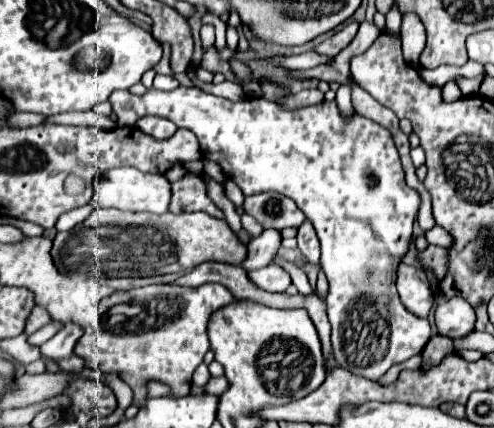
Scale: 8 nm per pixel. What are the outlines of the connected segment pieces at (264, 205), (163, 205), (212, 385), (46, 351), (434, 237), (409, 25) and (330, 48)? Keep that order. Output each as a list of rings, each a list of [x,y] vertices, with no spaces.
[[[263,192],[263,194],[247,196],[243,210],[251,214],[265,228],[275,228],[275,230],[299,228],[305,220],[297,204],[291,198],[281,196],[277,192]]]
[[[109,168],[107,176],[101,176],[101,182],[95,180],[95,192],[91,198],[93,208],[117,208],[127,212],[153,212],[163,214],[169,208],[171,184],[159,174],[143,174],[135,168]]]
[[[211,376],[203,388],[205,388],[205,392],[221,394],[221,392],[227,390],[227,380],[223,380],[223,376],[221,376],[221,378],[213,378],[213,376]]]
[[[67,322],[53,338],[41,344],[41,352],[45,358],[51,358],[51,360],[67,358],[73,354],[73,348],[81,336],[83,336],[83,328],[77,322]]]
[[[433,226],[431,230],[427,230],[425,232],[425,238],[427,238],[427,242],[429,244],[435,244],[435,246],[451,246],[451,236],[443,230],[443,228],[439,228],[439,226]]]
[[[403,14],[401,22],[401,40],[403,40],[403,56],[405,60],[417,68],[419,66],[419,56],[425,46],[425,28],[415,14]]]
[[[349,22],[349,24],[345,24],[339,32],[335,32],[331,38],[327,38],[327,40],[323,40],[317,48],[315,48],[315,52],[319,52],[319,54],[325,54],[325,56],[337,56],[343,48],[347,48],[347,44],[355,38],[355,34],[357,34],[357,28],[359,28],[359,22]]]

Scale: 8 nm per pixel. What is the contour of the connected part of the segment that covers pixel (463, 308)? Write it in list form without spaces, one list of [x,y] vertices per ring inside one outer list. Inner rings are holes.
[[[451,298],[447,302],[439,302],[435,310],[435,324],[441,336],[447,336],[451,340],[465,338],[475,328],[475,312],[471,304],[465,300]]]

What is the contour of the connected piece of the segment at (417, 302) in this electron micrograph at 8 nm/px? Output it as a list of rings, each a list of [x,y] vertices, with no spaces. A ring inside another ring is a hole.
[[[399,264],[397,268],[397,292],[401,304],[413,312],[415,316],[427,318],[431,306],[433,306],[433,290],[429,284],[427,274],[421,268]]]

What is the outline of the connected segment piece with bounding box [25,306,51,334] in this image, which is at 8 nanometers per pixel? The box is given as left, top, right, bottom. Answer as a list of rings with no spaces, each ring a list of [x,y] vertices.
[[[35,306],[35,308],[33,308],[33,312],[31,312],[31,316],[29,316],[29,320],[27,320],[25,334],[33,334],[33,332],[37,332],[39,328],[43,328],[43,326],[45,326],[45,324],[49,324],[49,322],[51,322],[51,318],[47,316],[47,312],[45,312],[43,308]]]

